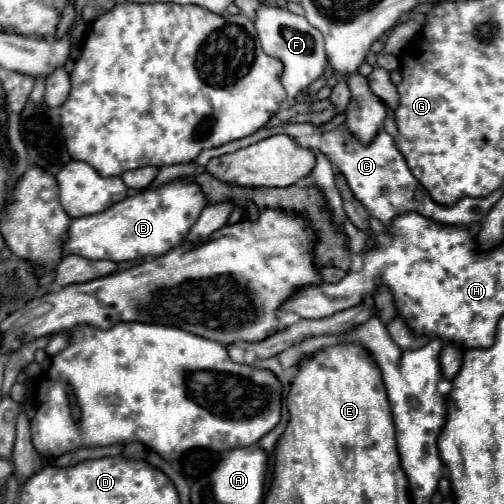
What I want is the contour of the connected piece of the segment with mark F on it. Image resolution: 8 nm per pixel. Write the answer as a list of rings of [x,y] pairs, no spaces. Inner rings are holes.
[[[260,4],[256,10],[254,26],[256,26],[258,38],[260,38],[262,50],[268,56],[276,56],[284,64],[284,70],[280,74],[280,84],[284,86],[288,100],[294,100],[304,88],[308,88],[314,80],[318,80],[324,74],[324,68],[326,68],[324,38],[314,26],[308,24],[308,20],[304,16],[292,14],[278,6]]]

